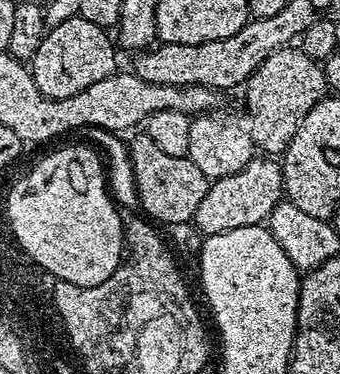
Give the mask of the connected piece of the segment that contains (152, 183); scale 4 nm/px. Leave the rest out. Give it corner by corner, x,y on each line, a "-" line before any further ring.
136,134
140,135
132,139
132,144
128,147
128,159
132,162
132,179
136,182
136,195
140,198
139,210
149,220
161,223
160,225
193,222
202,197
206,197
210,180
187,155
170,157
156,142
150,141
148,134

